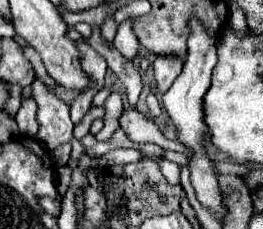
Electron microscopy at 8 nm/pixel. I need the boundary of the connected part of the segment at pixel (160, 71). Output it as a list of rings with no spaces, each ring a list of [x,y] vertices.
[[[157,56],[153,62],[153,70],[155,70],[155,80],[157,80],[157,90],[161,94],[165,94],[165,90],[169,90],[171,82],[181,74],[183,62],[179,62],[177,58],[171,56]]]

